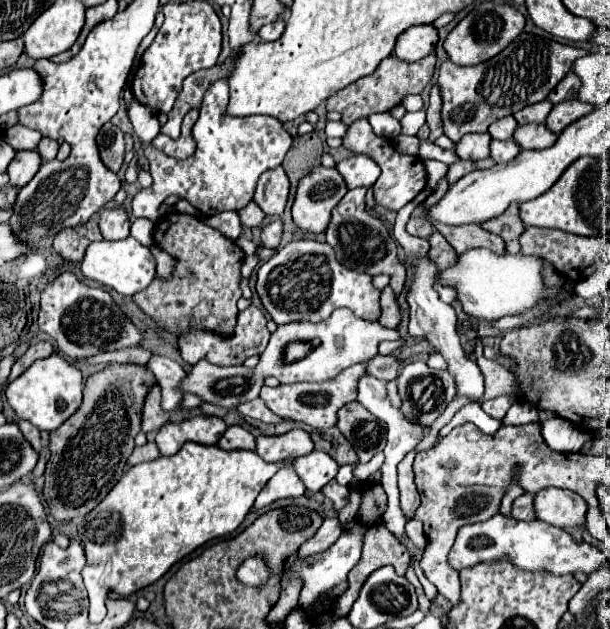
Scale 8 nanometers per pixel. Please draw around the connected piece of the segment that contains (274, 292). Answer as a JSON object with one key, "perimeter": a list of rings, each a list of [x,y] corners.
{"perimeter":[[[295,240],[279,248],[273,258],[263,262],[257,270],[257,294],[263,308],[277,324],[293,320],[325,320],[333,310],[345,306],[355,316],[379,318],[379,290],[373,288],[369,274],[359,274],[337,262],[333,248],[315,240]]]}

